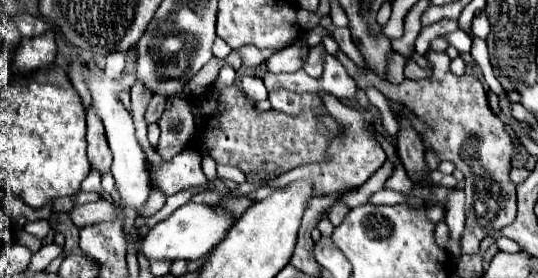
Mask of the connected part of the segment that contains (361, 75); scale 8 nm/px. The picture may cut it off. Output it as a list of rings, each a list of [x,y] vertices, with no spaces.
[[[342,51],[335,56],[355,79],[360,89],[379,89],[387,99],[397,99],[411,109],[421,123],[427,125],[423,143],[431,149],[439,161],[451,161],[465,175],[465,195],[467,195],[467,221],[461,235],[461,253],[475,255],[479,243],[487,235],[495,235],[501,227],[511,225],[517,215],[517,185],[511,181],[509,173],[513,169],[511,157],[515,155],[513,139],[505,123],[491,111],[487,93],[479,79],[471,75],[455,75],[449,69],[447,53],[427,51],[427,59],[433,63],[433,73],[425,79],[405,79],[401,85],[381,81],[373,71],[360,69]]]

